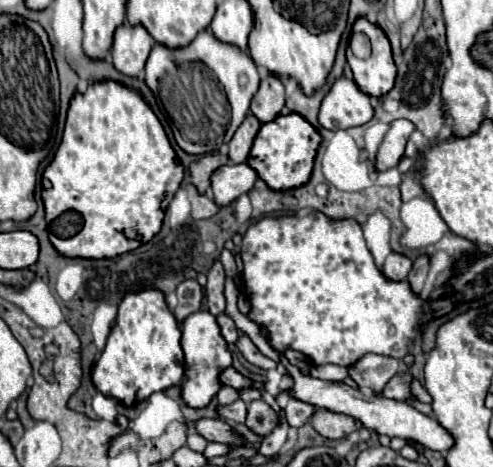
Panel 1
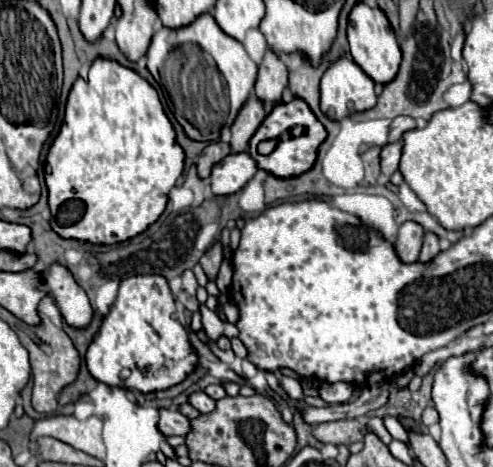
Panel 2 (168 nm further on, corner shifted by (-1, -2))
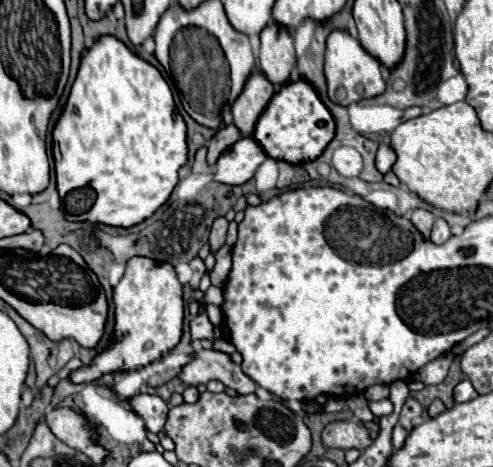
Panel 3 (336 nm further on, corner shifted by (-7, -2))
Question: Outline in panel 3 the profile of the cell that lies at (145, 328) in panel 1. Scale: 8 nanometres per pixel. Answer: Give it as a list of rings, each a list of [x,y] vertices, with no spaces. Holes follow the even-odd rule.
[[[134,256],[126,264],[126,272],[122,280],[114,288],[114,304],[116,304],[116,342],[108,346],[102,354],[98,354],[92,364],[86,368],[78,368],[70,374],[70,382],[84,384],[94,382],[106,372],[114,370],[134,370],[146,366],[166,352],[170,352],[182,336],[182,286],[176,278],[176,270],[168,262],[154,262],[146,256]]]

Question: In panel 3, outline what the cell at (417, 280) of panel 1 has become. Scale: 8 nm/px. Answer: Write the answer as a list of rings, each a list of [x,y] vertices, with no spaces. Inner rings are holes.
[[[436,218],[430,240],[432,240],[434,244],[442,244],[442,242],[446,242],[450,236],[452,236],[452,234],[450,234],[450,226],[448,226],[448,222],[446,222],[444,218]]]

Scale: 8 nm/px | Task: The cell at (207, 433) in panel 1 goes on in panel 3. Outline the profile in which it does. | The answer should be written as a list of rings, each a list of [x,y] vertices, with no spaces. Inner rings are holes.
[[[136,394],[130,400],[130,408],[138,414],[138,418],[144,420],[146,430],[148,432],[162,432],[166,414],[168,414],[168,406],[164,404],[164,400],[160,396],[154,394]]]

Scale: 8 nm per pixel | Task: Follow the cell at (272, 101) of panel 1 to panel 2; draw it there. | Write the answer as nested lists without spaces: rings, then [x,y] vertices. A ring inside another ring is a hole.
[[[266,52],[264,60],[258,70],[258,80],[256,80],[256,98],[264,104],[276,106],[282,98],[284,88],[288,86],[288,72],[282,60],[274,52]]]

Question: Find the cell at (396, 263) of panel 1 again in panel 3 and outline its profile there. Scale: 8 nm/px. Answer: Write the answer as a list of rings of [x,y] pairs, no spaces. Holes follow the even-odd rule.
[[[416,208],[416,210],[412,212],[410,220],[412,220],[412,224],[422,232],[424,238],[430,236],[430,228],[432,228],[432,224],[434,224],[434,214],[432,214],[432,212],[428,212],[428,210],[424,210],[424,208]]]

